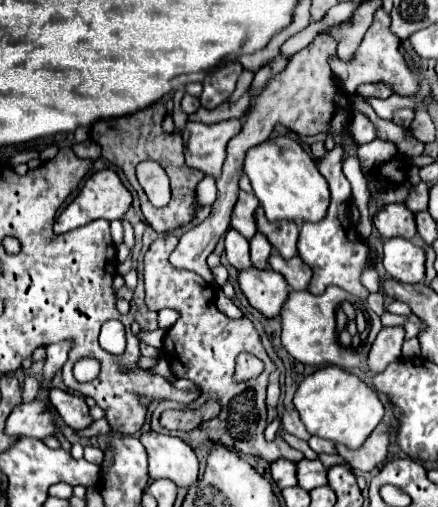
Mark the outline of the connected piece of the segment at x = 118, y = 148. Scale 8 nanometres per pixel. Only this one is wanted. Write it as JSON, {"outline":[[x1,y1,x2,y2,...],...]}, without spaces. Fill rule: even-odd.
{"outline":[[164,96,156,104,144,108,144,110,138,110,134,114,94,122,92,132,90,132,92,138,102,146,102,156,108,162,114,162,118,168,122,168,128,182,136,188,136,192,140,196,140,202,142,202,144,218,158,234,172,232,172,230,192,222,192,218,196,216,196,208,198,208,196,206,196,186,204,178,204,172,186,166,184,152,182,152,182,148,184,148,182,146,182,136,180,134,166,134,162,130,162,120,166,116,166,100,168,100,168,96],[144,160,154,160,160,166,164,166,166,172,168,172,168,178,170,178,170,184,172,184,172,200,164,208,154,208,148,202,142,186,136,180,136,166]]}

